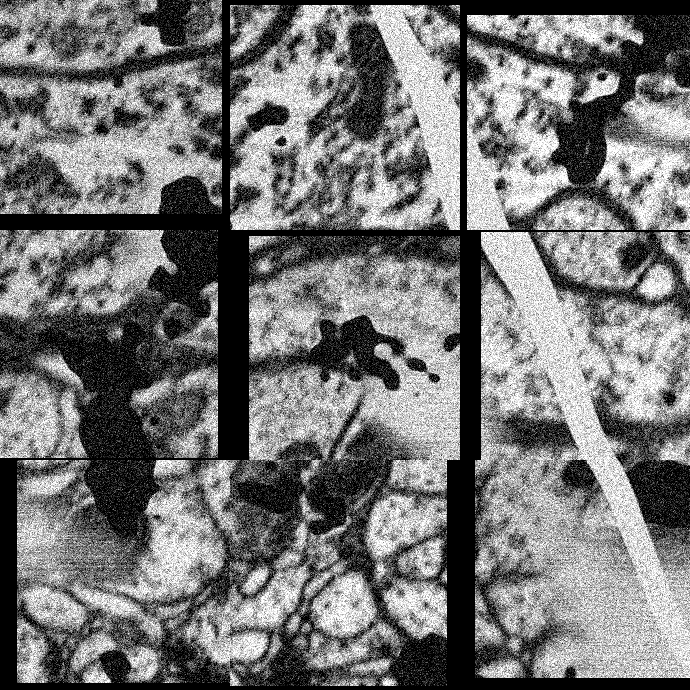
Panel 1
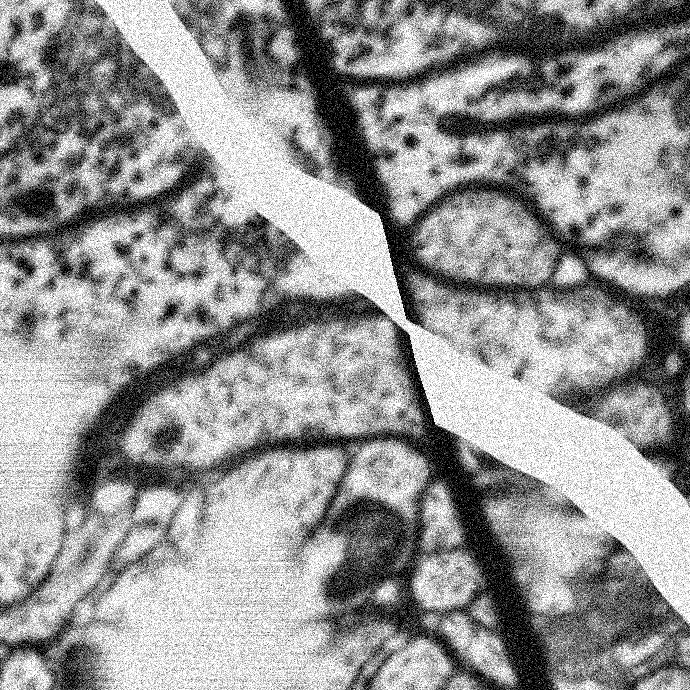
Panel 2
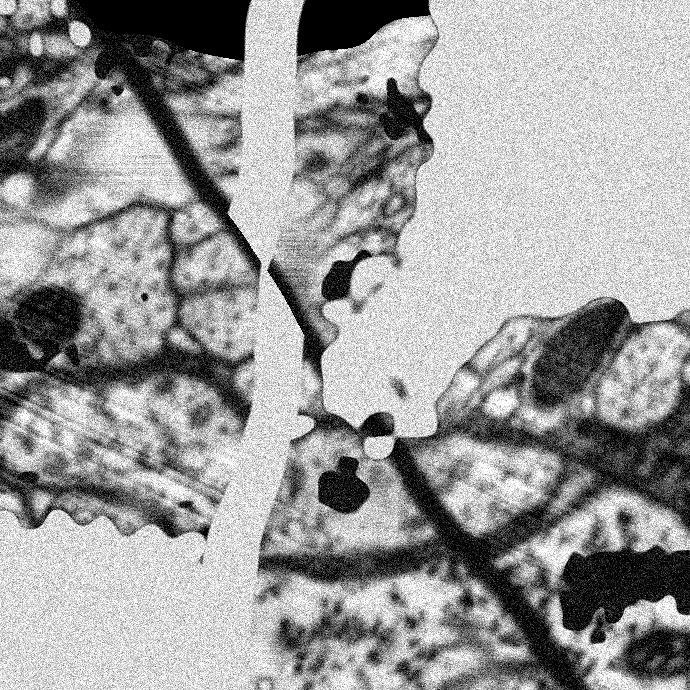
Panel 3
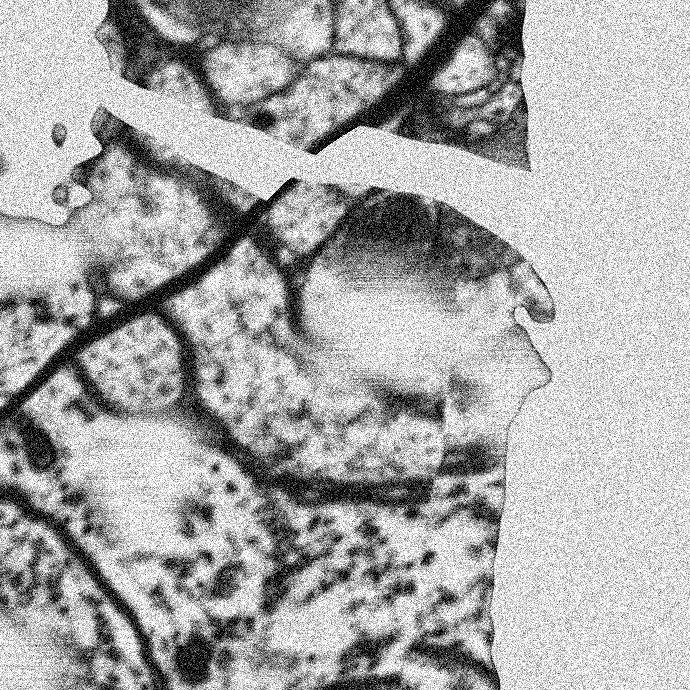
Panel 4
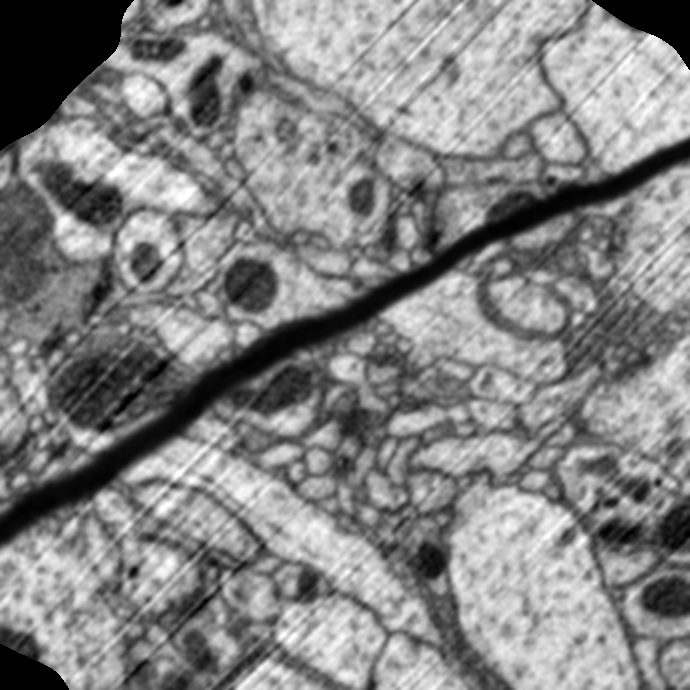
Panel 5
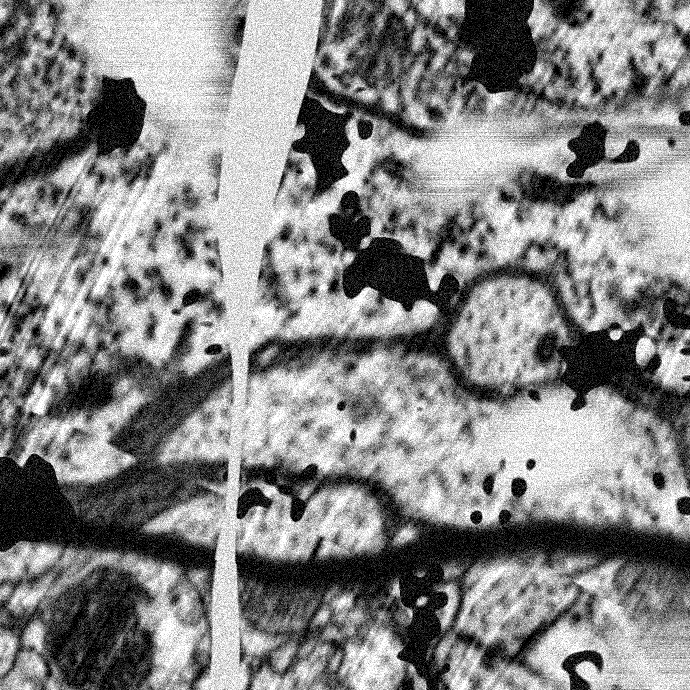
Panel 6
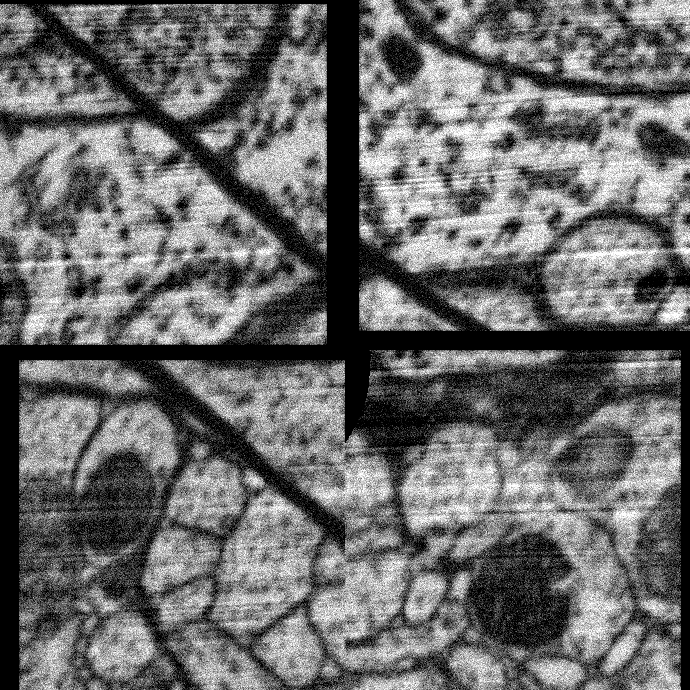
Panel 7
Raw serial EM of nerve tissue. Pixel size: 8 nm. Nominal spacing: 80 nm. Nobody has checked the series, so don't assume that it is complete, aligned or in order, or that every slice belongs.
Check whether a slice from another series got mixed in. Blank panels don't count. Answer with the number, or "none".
5

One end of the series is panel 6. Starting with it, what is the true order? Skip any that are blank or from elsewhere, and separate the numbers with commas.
6, 7, 4, 1, 2, 3

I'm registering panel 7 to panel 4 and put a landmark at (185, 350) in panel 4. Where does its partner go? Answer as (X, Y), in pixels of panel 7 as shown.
(558, 311)

